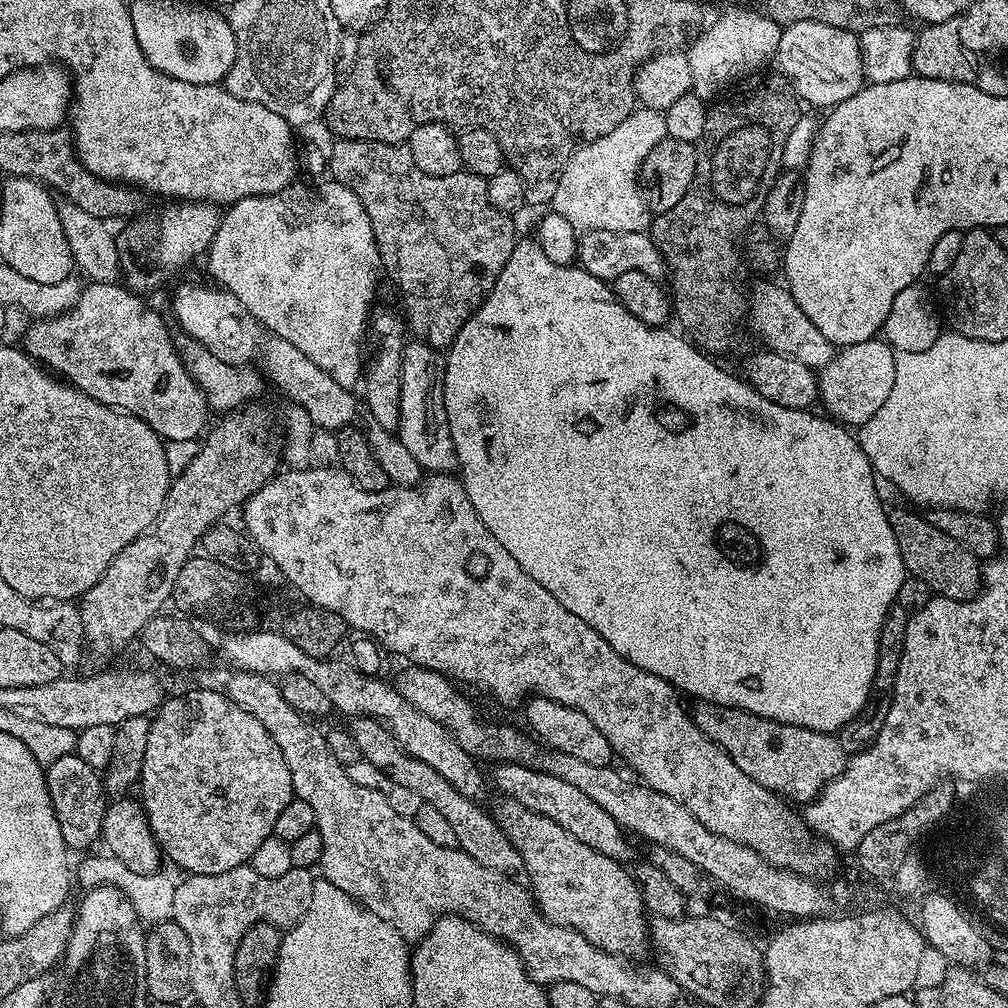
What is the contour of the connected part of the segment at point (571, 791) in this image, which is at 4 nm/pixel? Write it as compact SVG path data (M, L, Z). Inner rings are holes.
M500 762L495 765L495 768L496 784L504 791L503 795L507 799L517 800L522 806L550 818L550 822L556 822L558 826L562 826L562 830L574 834L578 842L586 842L586 846L610 858L621 862L628 862L631 858L632 844L628 841L629 833L621 828L619 822L610 814L606 814L606 810L602 810L602 806L598 806L594 798L582 794L578 786L570 786L570 782L562 778L554 778L554 774L546 770L540 769L539 772L539 767L536 766Z

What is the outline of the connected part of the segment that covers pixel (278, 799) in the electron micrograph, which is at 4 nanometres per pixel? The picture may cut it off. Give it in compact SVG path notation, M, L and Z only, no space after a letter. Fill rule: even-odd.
M192 688L181 696L170 695L151 717L150 738L146 742L146 758L142 758L142 774L138 781L138 800L144 807L150 830L156 839L157 846L165 857L168 856L181 868L181 873L189 876L202 874L226 874L226 870L234 870L238 866L248 864L252 855L268 836L272 835L274 822L278 822L278 814L294 799L290 770L286 770L286 758L282 758L282 750L278 750L278 742L270 738L266 726L254 718L254 714L246 714L242 706L238 706L223 691L215 692L212 688Z

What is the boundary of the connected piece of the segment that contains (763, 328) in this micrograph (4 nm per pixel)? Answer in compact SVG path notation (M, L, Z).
M766 282L755 290L754 300L750 304L750 320L752 328L765 340L767 351L777 352L786 358L794 358L794 362L802 362L802 366L813 370L825 368L832 361L834 345L819 332L818 326L802 314L802 306L794 302L792 293L787 287L780 288L772 282Z

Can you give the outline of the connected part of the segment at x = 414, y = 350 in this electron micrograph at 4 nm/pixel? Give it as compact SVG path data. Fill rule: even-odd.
M423 342L411 343L403 345L402 402L398 435L406 450L414 454L421 469L432 474L448 474L457 467L457 463L454 442L450 438L450 426L446 422L444 356Z

